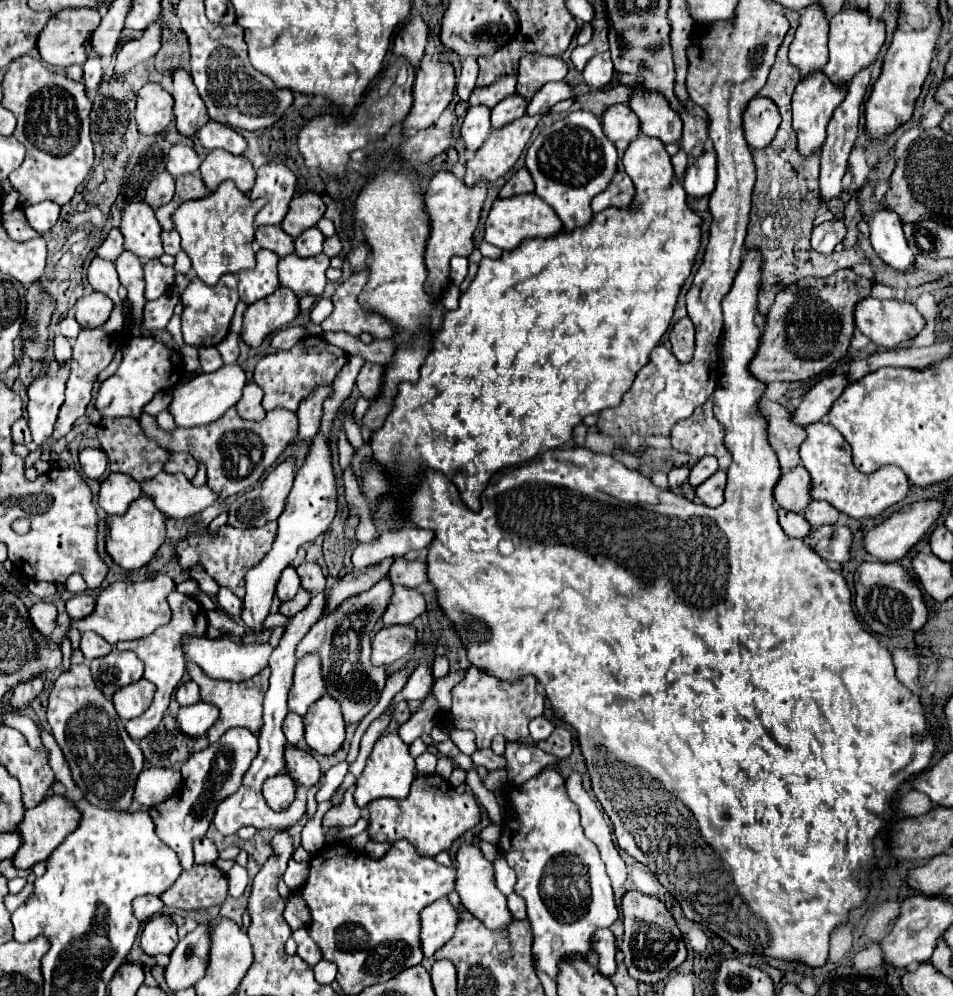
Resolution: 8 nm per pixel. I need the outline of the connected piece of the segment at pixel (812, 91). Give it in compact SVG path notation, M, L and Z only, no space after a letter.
M808 74L800 84L796 86L796 92L792 96L792 112L794 112L794 130L798 134L798 152L802 156L810 156L812 152L818 152L826 138L826 126L834 114L834 110L842 104L846 92L840 86L832 86L832 82L822 74Z

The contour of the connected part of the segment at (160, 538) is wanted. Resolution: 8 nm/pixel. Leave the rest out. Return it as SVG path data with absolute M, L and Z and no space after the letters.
M142 494L138 500L130 504L126 514L122 516L108 516L108 538L106 538L106 550L108 554L124 568L134 570L142 568L150 562L150 558L156 554L156 550L164 544L166 528L164 528L166 516L156 508L154 500L146 494Z

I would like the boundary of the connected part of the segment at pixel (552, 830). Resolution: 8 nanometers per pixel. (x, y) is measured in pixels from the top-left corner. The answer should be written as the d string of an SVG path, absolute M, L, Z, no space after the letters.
M546 768L528 782L520 786L512 786L510 804L514 808L514 816L502 824L502 836L498 846L508 866L516 872L514 892L520 894L526 902L526 914L534 932L532 954L536 968L548 974L552 980L556 980L560 972L558 966L566 956L580 954L588 958L588 954L592 954L594 932L598 928L610 928L618 918L618 908L598 848L584 836L578 808L570 802L566 794L564 778L556 770Z

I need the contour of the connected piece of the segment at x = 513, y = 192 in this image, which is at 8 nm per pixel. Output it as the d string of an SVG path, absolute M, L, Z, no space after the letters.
M526 168L518 170L500 190L500 198L510 198L510 196L520 196L520 194L530 194L534 190L532 186L532 176L528 174Z

